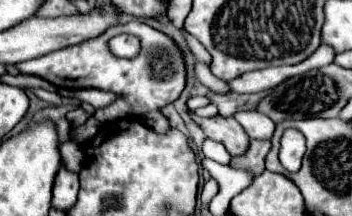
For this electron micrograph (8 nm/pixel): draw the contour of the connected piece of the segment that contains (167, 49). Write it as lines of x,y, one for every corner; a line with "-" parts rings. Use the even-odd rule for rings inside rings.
129,21
127,25
115,25
109,27
107,33
97,35
89,41
69,45
65,49
51,51
43,57
29,59
17,65
21,73
31,73
39,75
41,79
47,79
49,83
65,89
85,89
85,87
95,87
95,89
105,89
113,91
119,98
103,109
97,109
94,117
101,123
111,123
118,119
137,117
153,111
153,109
163,109
165,105
173,103
179,93
185,87
185,65
181,51
175,47
175,43
155,31
153,27
139,23
139,21
-
119,33
131,33
141,37
141,53
135,59
117,59
109,53
107,41

